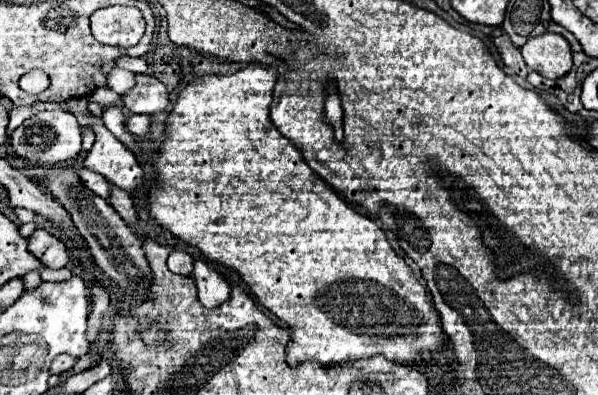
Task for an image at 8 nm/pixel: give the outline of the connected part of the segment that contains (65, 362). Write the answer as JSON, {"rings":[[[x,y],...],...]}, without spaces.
{"rings":[[[64,353],[64,354],[57,356],[53,360],[53,362],[50,366],[50,371],[51,371],[52,375],[60,374],[61,372],[71,369],[71,367],[73,367],[73,365],[75,365],[75,363],[76,363],[75,358]]]}

